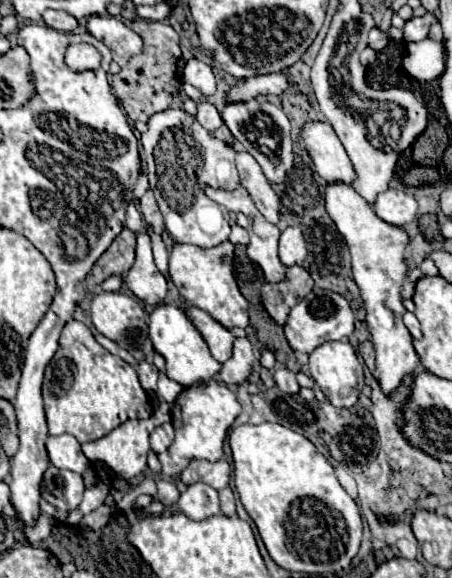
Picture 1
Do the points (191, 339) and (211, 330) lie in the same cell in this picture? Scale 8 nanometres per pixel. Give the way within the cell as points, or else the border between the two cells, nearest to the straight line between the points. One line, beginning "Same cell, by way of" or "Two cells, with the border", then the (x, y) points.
Two cells, with the border (185, 309), (188, 317), (192, 319), (196, 329), (200, 331), (204, 341), (208, 344), (212, 357), (222, 364)

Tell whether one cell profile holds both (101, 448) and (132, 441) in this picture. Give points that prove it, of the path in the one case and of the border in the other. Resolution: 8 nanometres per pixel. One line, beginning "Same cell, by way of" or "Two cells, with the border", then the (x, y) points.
Same cell, by way of (115, 440)

